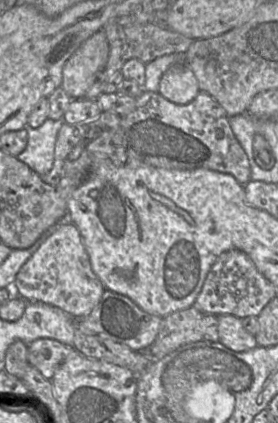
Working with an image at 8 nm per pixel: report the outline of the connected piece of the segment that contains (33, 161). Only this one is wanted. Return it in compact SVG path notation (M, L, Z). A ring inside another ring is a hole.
M47 119L41 126L30 128L26 126L28 131L28 141L26 148L16 157L23 163L27 164L33 171L38 174L46 174L53 166L55 143L58 131L64 124L63 120Z

